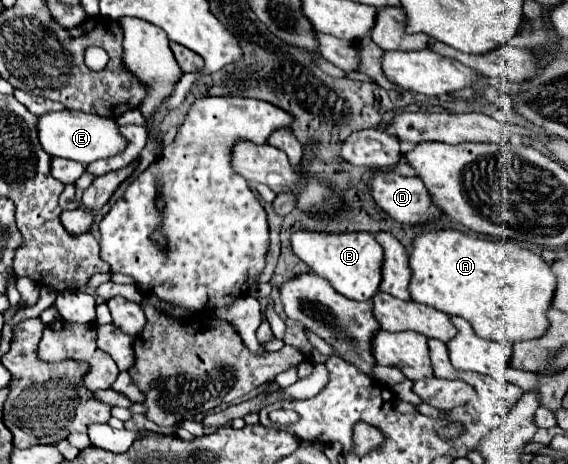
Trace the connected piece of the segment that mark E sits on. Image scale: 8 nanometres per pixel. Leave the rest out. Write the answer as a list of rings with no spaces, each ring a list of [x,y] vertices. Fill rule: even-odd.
[[[64,109],[58,113],[46,113],[46,115],[38,117],[38,137],[40,137],[42,147],[50,155],[80,161],[84,165],[88,165],[96,159],[118,155],[118,153],[122,153],[122,149],[126,149],[126,139],[122,137],[120,127],[114,119],[88,115],[88,113],[80,113],[80,111],[70,111],[70,109]]]

